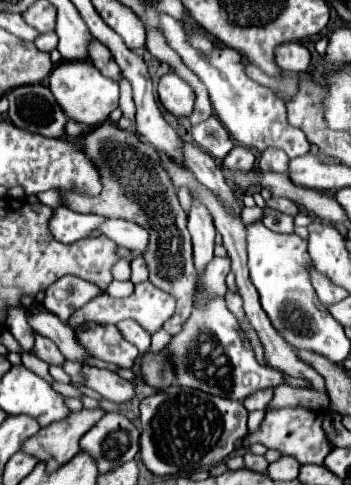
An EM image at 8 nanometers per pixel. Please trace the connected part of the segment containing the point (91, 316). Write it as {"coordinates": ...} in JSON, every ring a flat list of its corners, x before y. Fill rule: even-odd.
{"coordinates":[[149,281,145,283,139,283,135,285,135,291,125,297,125,299,115,299,107,293,103,293,101,297,95,297,91,299,87,305,83,305,81,309,77,309,69,319,67,319,67,325,71,329,81,329,83,325,87,323,101,323,101,325,107,325,107,323,117,323,117,321,123,321,123,319,133,319,137,321,143,329,147,329,147,333,155,333,163,327,163,323,173,315,175,311,175,299,167,293,163,293,161,289,153,287]]}

